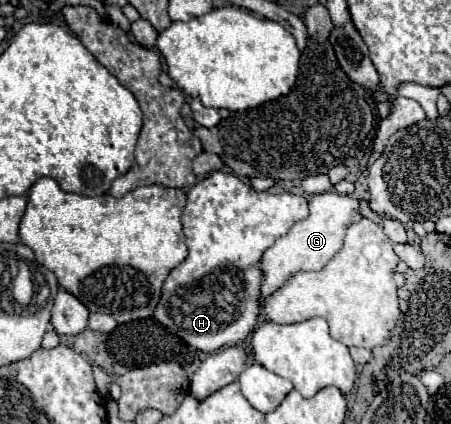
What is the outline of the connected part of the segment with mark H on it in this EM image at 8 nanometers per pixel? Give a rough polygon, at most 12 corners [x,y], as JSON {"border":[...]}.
{"border":[[211,172],[155,318],[201,352],[245,340],[257,262],[307,200]]}

